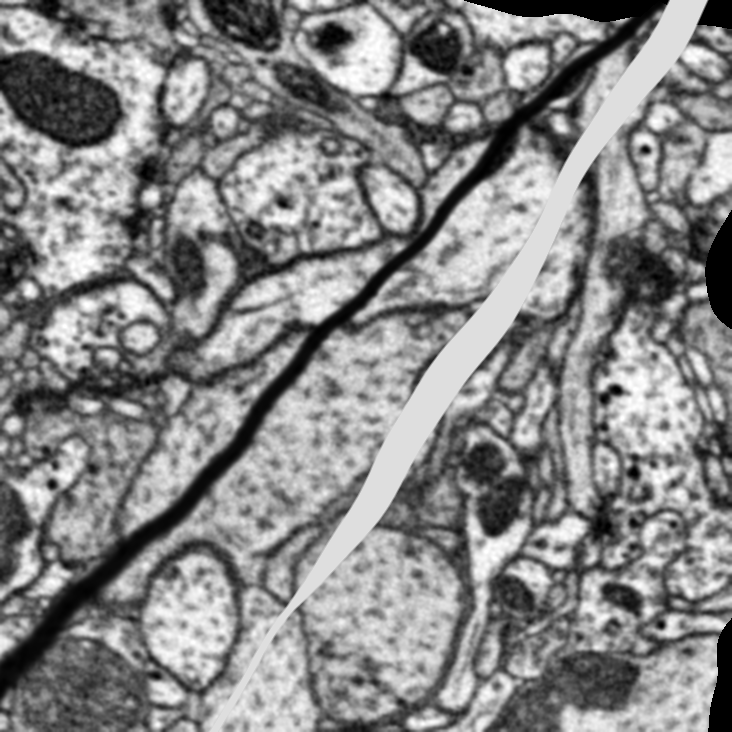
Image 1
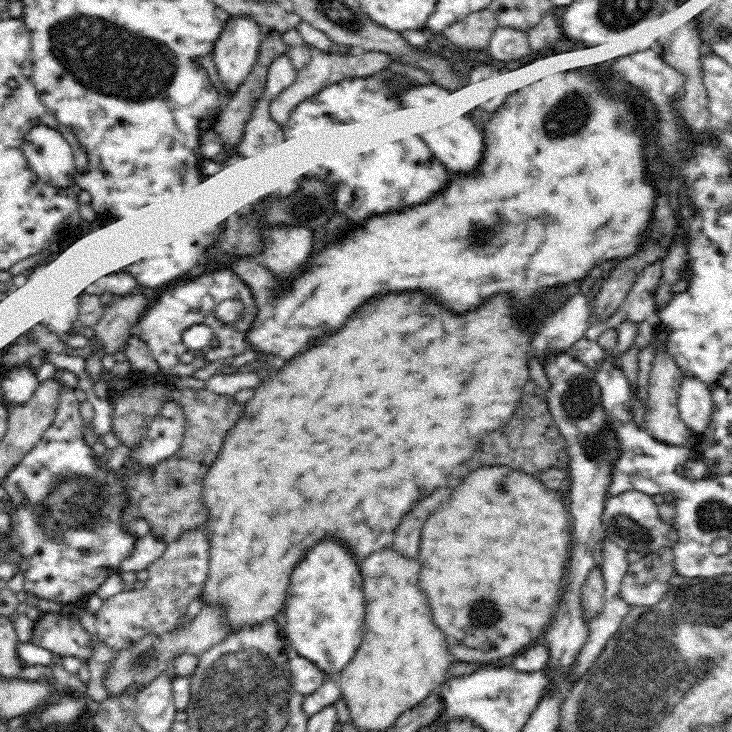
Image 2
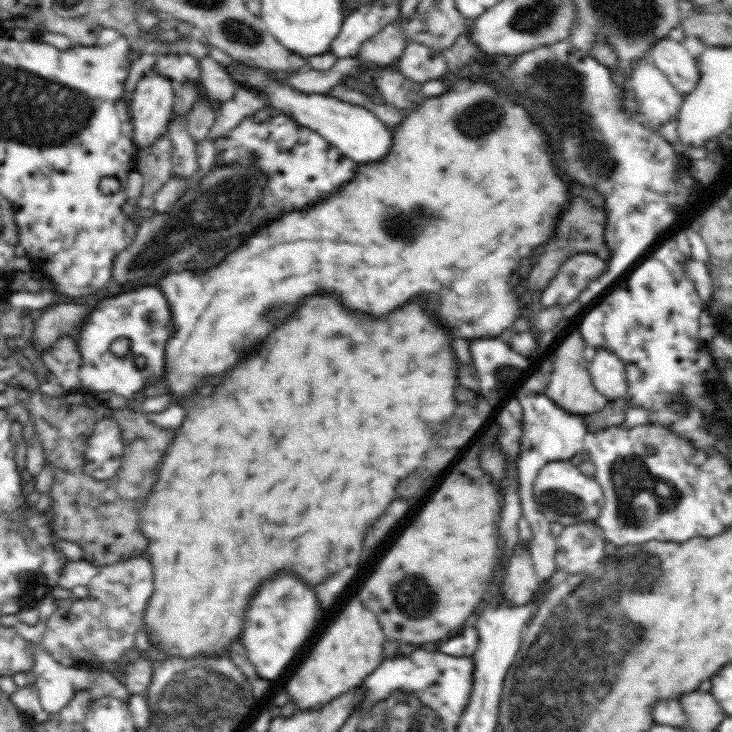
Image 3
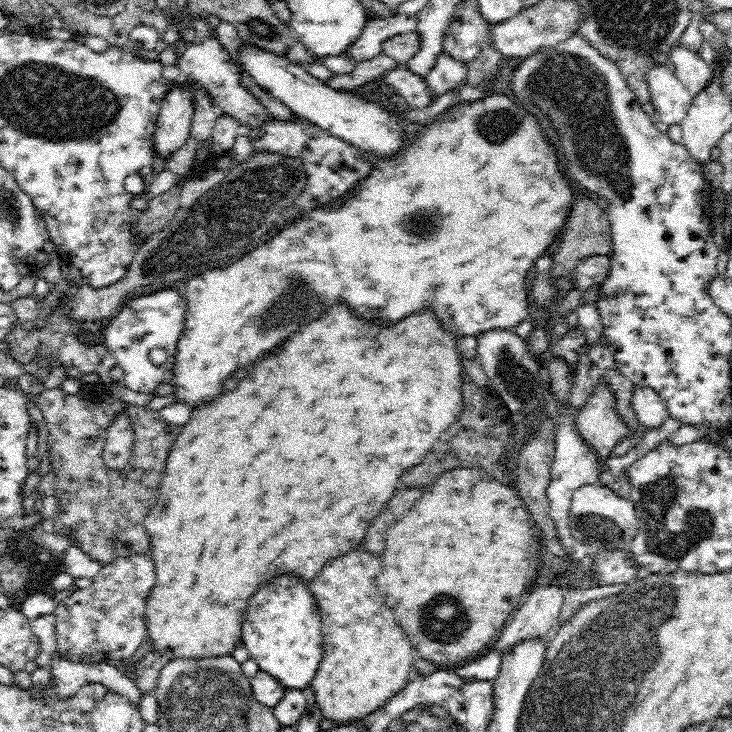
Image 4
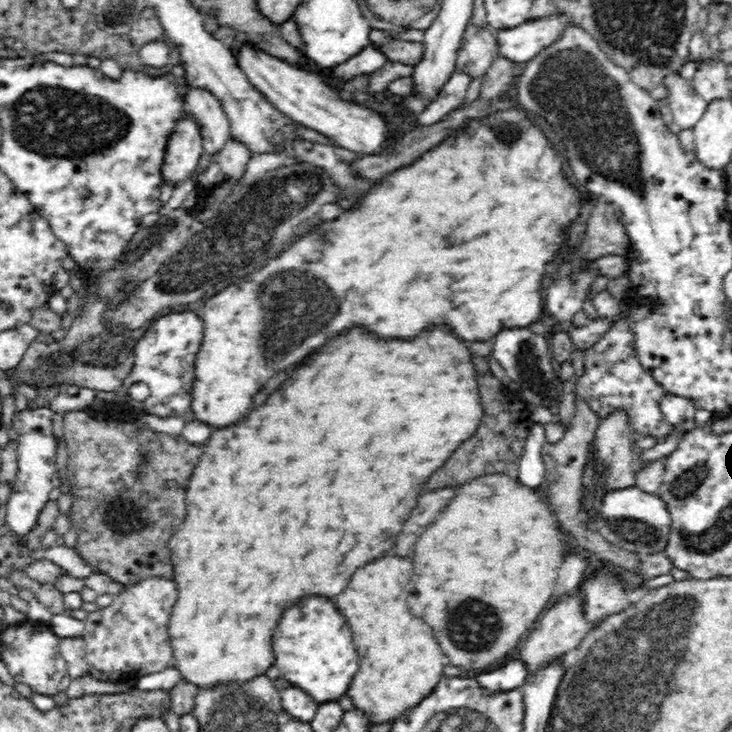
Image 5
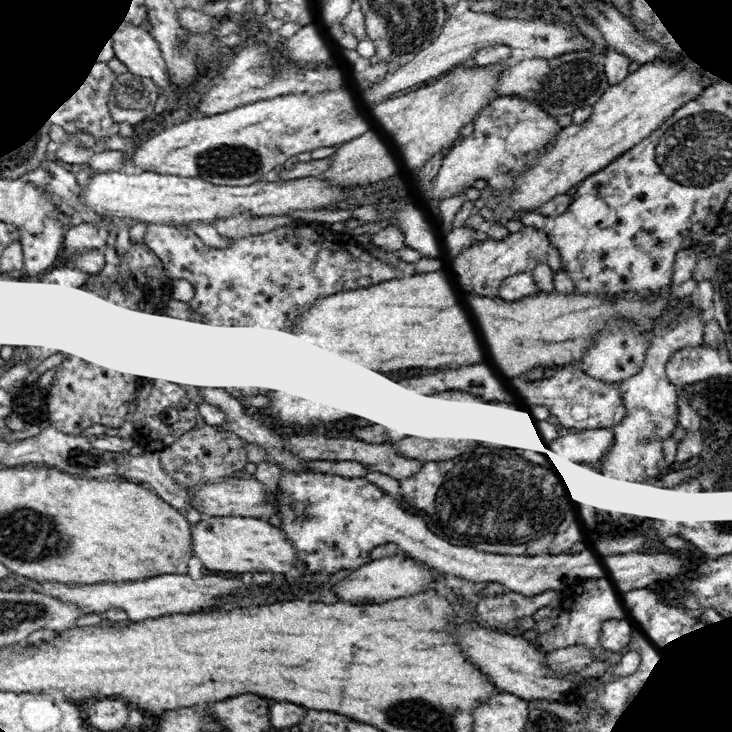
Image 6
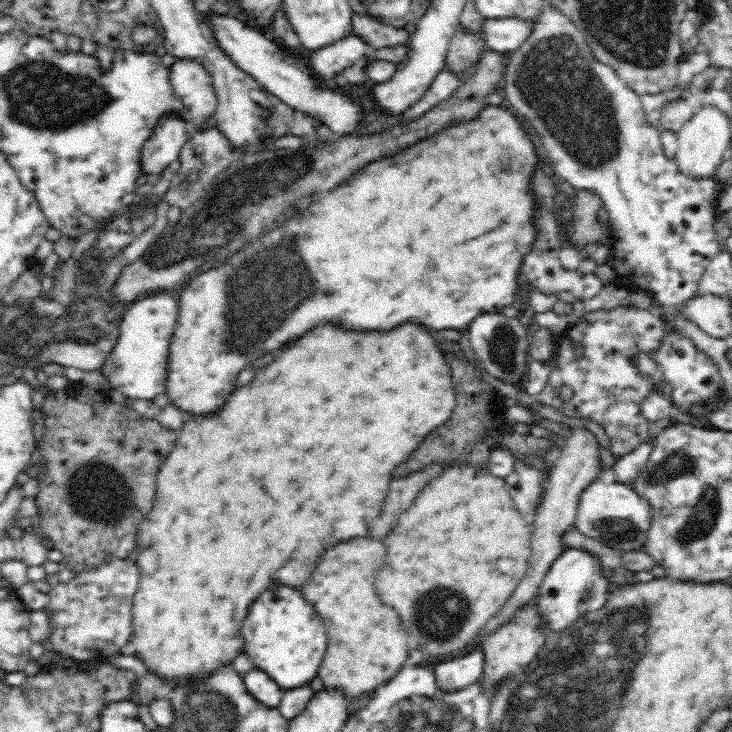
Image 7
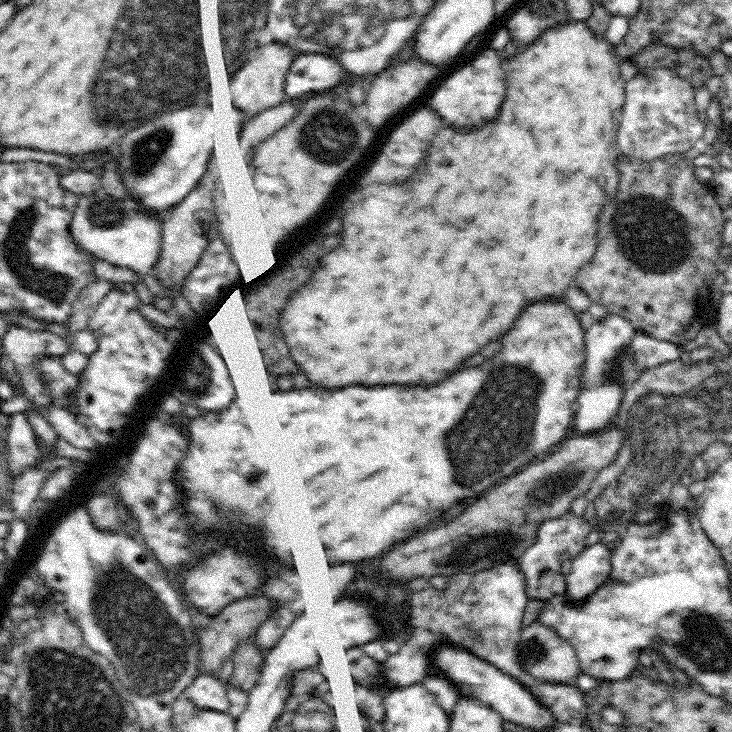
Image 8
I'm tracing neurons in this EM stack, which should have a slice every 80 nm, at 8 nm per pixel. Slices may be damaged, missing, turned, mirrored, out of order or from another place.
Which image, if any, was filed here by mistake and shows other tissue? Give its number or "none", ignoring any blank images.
6

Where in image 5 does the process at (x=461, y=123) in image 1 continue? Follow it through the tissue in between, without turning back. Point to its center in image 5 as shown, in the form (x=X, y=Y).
(x=452, y=95)

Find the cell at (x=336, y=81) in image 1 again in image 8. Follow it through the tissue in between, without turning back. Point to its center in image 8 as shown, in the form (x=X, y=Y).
(x=415, y=724)

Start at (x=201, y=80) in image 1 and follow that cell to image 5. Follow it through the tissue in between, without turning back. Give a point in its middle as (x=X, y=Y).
(x=184, y=151)

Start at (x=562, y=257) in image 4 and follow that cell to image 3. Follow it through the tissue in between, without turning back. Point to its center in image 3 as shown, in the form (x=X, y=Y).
(x=581, y=230)

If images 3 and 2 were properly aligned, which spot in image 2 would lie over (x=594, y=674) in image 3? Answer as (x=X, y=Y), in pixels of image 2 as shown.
(x=652, y=699)

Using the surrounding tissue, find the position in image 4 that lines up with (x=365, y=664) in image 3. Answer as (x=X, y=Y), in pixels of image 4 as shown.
(x=396, y=688)

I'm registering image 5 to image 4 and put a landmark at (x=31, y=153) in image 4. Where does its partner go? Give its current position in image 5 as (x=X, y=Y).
(x=46, y=177)

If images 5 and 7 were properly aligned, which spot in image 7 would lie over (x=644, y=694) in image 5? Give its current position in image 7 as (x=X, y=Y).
(x=610, y=691)

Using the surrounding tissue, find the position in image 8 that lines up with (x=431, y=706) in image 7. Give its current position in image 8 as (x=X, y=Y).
(x=334, y=37)

